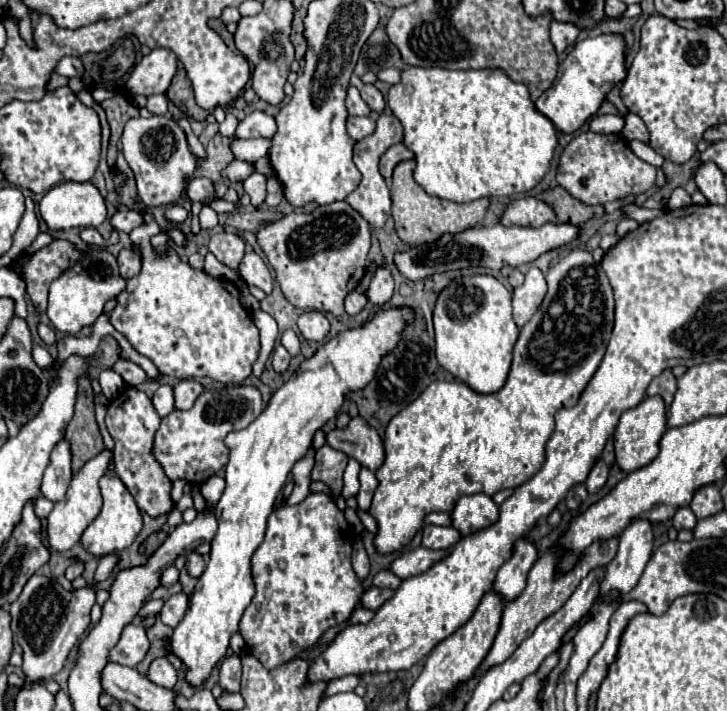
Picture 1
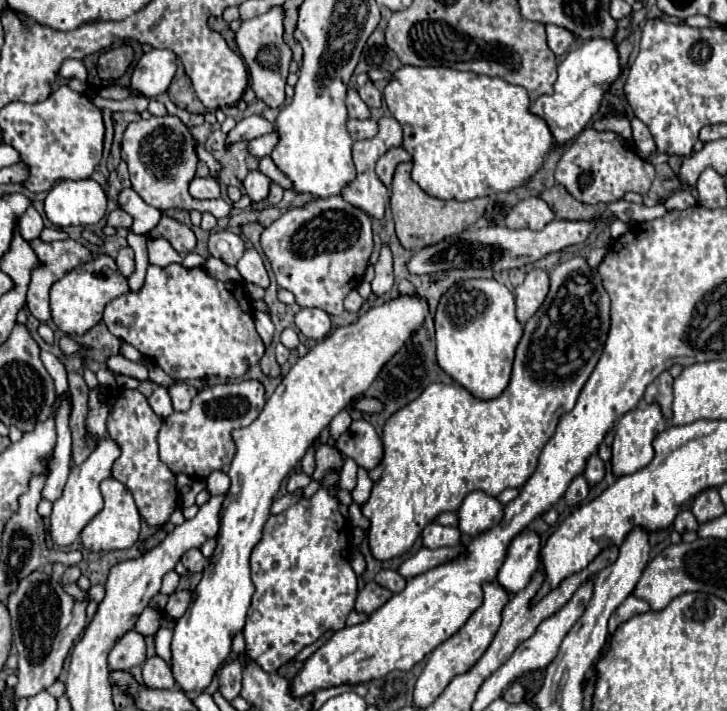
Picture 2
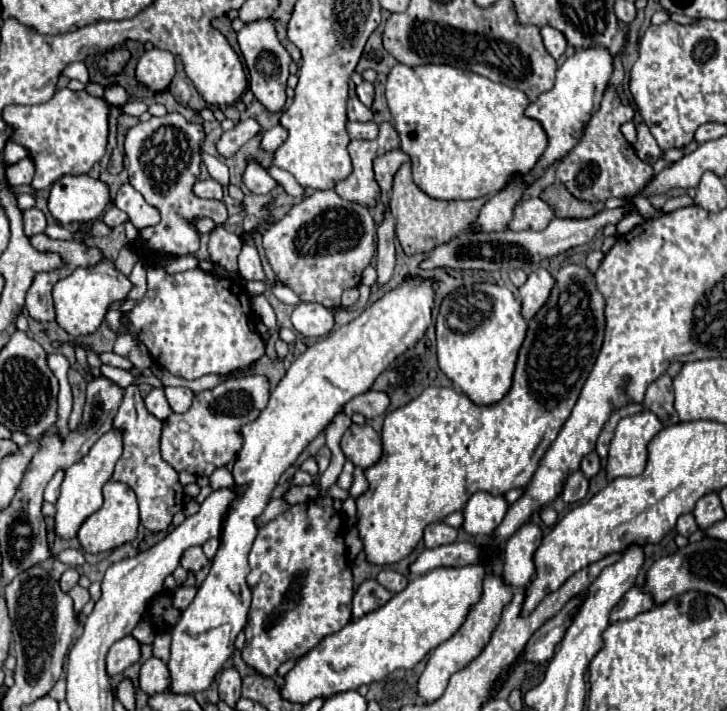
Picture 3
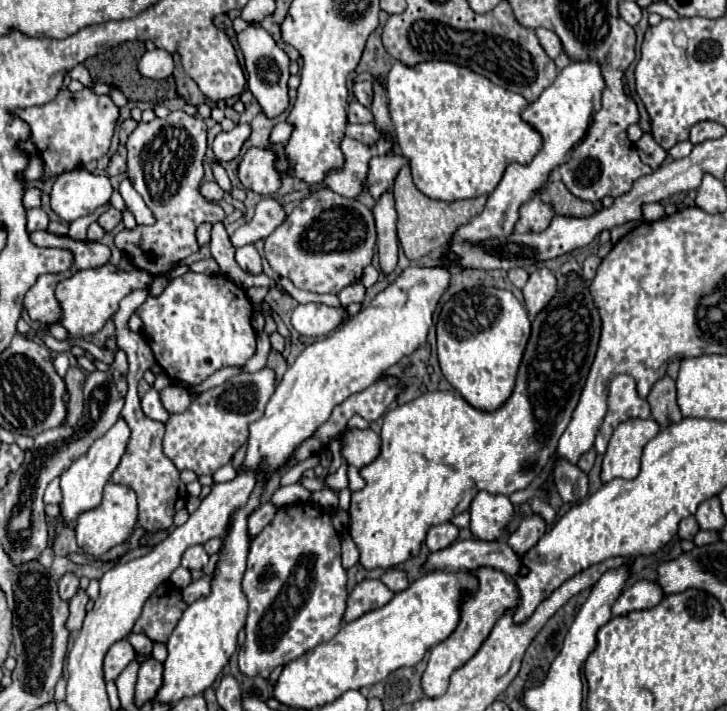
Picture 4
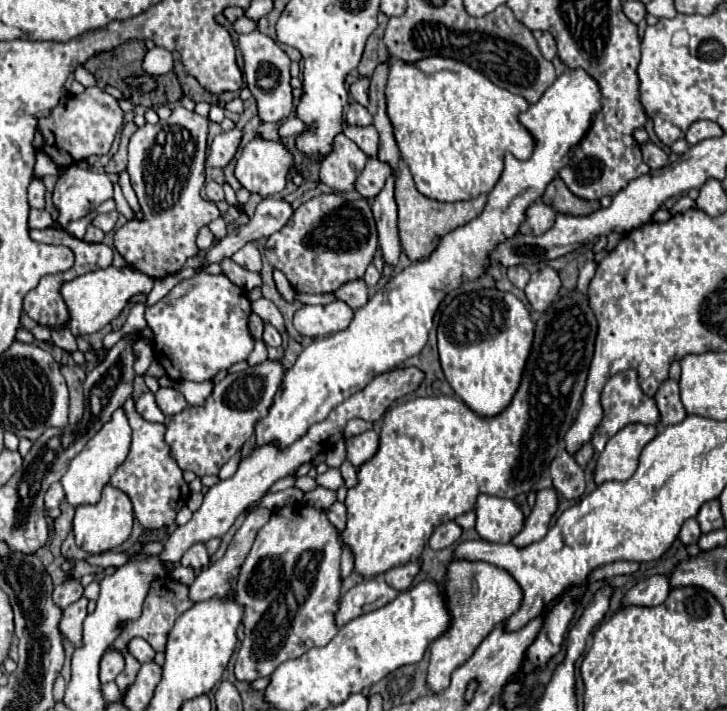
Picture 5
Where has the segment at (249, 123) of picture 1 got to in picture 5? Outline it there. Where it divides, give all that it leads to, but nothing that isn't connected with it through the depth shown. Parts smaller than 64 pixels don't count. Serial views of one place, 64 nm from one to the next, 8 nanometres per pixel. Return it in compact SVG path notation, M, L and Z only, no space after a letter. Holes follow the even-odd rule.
M240 128L218 134L210 146L210 154L206 158L206 164L214 166L214 168L224 168L234 158L234 154L240 146L240 140L242 140Z

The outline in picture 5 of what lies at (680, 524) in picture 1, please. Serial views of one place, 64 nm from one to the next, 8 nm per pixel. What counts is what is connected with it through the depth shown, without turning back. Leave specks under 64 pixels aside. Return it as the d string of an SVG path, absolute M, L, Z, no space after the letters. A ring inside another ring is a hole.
M688 518L684 524L682 524L682 530L680 530L680 536L678 536L684 544L694 544L698 538L700 538L700 526L696 522L696 518Z

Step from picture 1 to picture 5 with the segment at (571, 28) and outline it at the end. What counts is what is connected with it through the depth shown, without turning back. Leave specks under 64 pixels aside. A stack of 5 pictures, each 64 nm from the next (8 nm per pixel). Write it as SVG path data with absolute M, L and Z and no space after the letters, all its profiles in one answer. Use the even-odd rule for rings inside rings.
M534 30L534 38L538 40L542 56L546 60L552 60L556 56L556 40L554 40L554 36L550 32L544 32L544 30Z

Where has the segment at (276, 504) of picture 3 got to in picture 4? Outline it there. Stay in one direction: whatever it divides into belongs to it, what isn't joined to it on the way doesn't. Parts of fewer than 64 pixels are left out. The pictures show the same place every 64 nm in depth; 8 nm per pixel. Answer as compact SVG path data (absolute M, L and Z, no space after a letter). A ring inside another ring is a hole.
M266 502L260 506L260 510L256 510L250 520L248 520L248 530L250 530L250 538L254 538L264 526L268 526L274 518L274 514L278 512L278 508L272 502Z

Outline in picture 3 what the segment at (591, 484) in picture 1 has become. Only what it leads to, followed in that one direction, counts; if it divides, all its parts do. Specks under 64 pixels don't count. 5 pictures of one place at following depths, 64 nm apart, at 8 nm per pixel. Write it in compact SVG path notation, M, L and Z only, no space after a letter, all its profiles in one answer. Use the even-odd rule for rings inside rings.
M590 452L590 454L582 460L582 468L580 468L580 470L584 472L586 478L594 478L594 476L600 472L600 458L598 458L598 454L596 454L596 452Z

